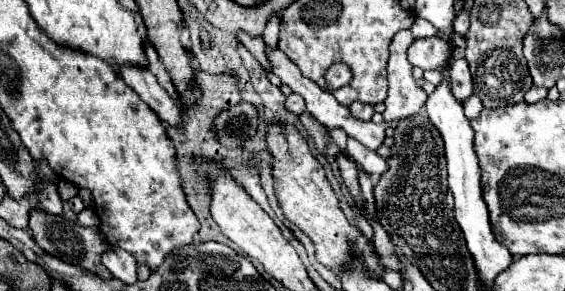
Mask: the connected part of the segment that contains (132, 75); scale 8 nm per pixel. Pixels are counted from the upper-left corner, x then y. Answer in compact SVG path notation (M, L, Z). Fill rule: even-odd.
M123 66L121 78L129 88L133 88L143 102L149 104L157 116L169 124L179 128L181 126L181 106L167 94L167 90L157 82L157 78L147 68L137 66Z

